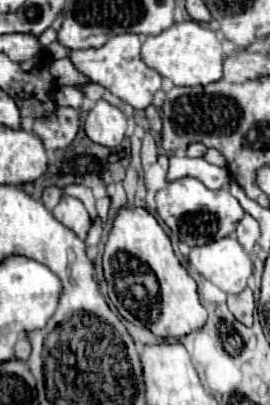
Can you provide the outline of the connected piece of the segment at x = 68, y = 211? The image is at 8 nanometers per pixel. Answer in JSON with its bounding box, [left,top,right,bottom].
[52,196,90,240]

